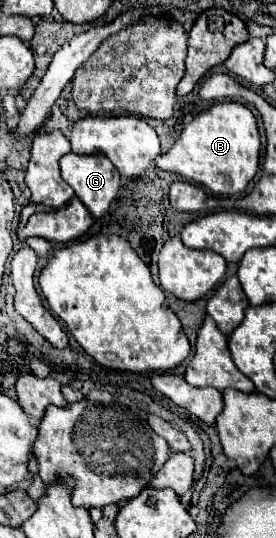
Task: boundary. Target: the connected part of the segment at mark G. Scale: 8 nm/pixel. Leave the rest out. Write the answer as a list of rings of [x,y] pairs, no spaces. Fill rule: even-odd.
[[[65,153],[61,157],[61,175],[93,217],[101,217],[109,209],[121,183],[119,171],[103,153]]]

